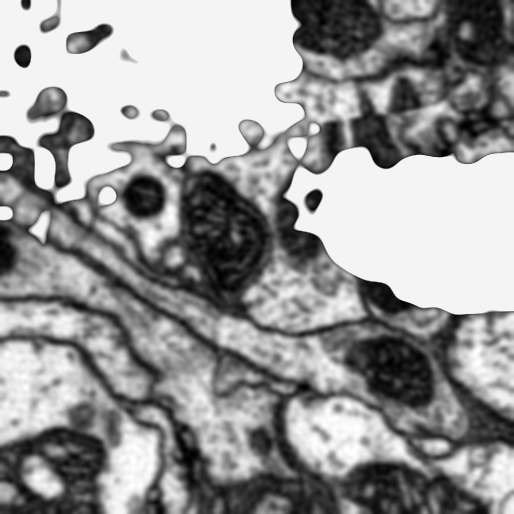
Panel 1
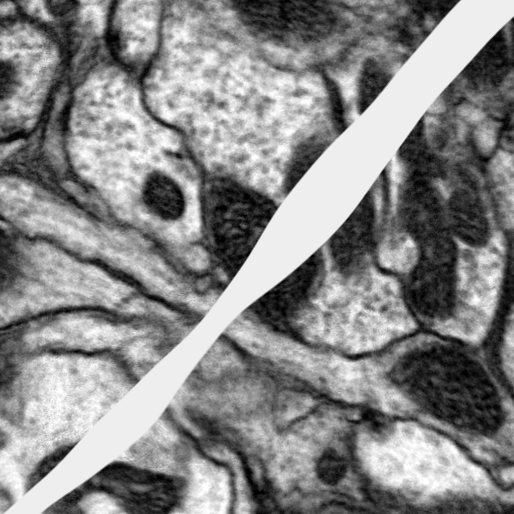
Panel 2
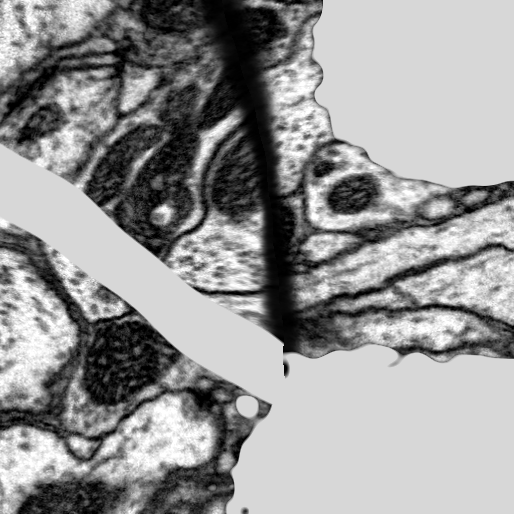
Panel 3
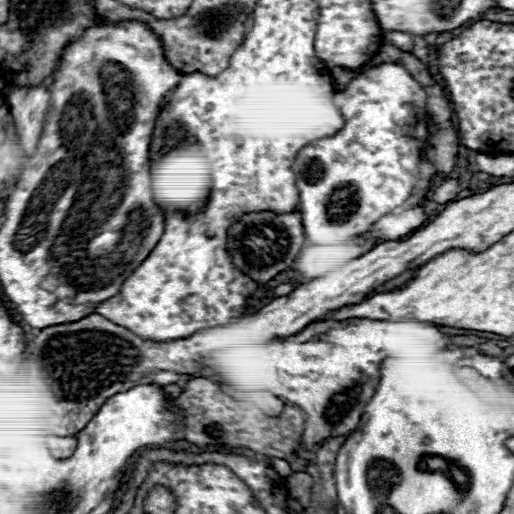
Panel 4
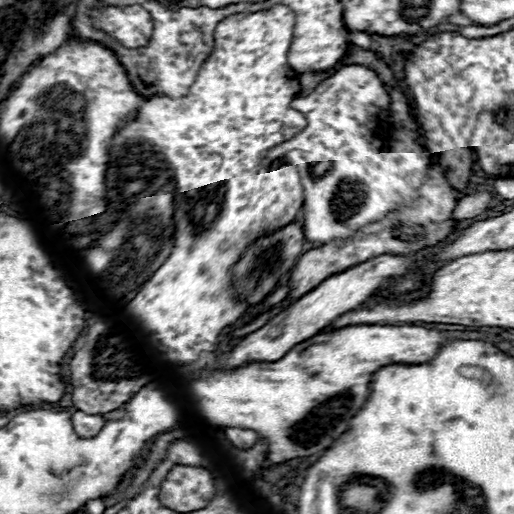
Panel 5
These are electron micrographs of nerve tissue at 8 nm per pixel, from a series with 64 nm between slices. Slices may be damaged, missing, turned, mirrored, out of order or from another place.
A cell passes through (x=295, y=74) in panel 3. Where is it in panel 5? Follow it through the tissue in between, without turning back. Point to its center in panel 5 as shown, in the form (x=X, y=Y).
(x=197, y=160)

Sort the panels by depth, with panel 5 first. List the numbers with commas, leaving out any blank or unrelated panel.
5, 4, 3, 2, 1

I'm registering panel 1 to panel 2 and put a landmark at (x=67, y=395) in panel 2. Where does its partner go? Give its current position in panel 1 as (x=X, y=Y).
(x=33, y=381)

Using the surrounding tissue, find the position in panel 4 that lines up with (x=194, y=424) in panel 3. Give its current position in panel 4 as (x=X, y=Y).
(x=163, y=411)

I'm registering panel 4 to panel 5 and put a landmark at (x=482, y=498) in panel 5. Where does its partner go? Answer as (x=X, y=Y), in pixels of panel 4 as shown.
(x=469, y=482)

